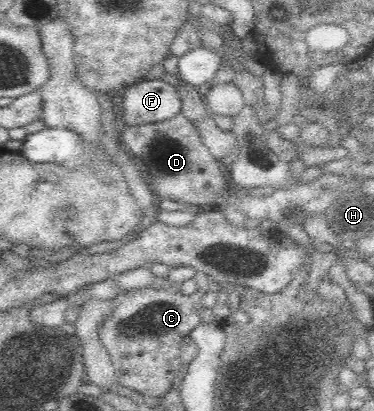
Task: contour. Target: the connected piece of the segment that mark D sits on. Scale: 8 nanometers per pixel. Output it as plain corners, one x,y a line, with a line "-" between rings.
181,112
162,122
127,126
119,142
132,152
144,178
157,200
170,199
196,208
221,206
227,191
227,178
202,142
196,125

